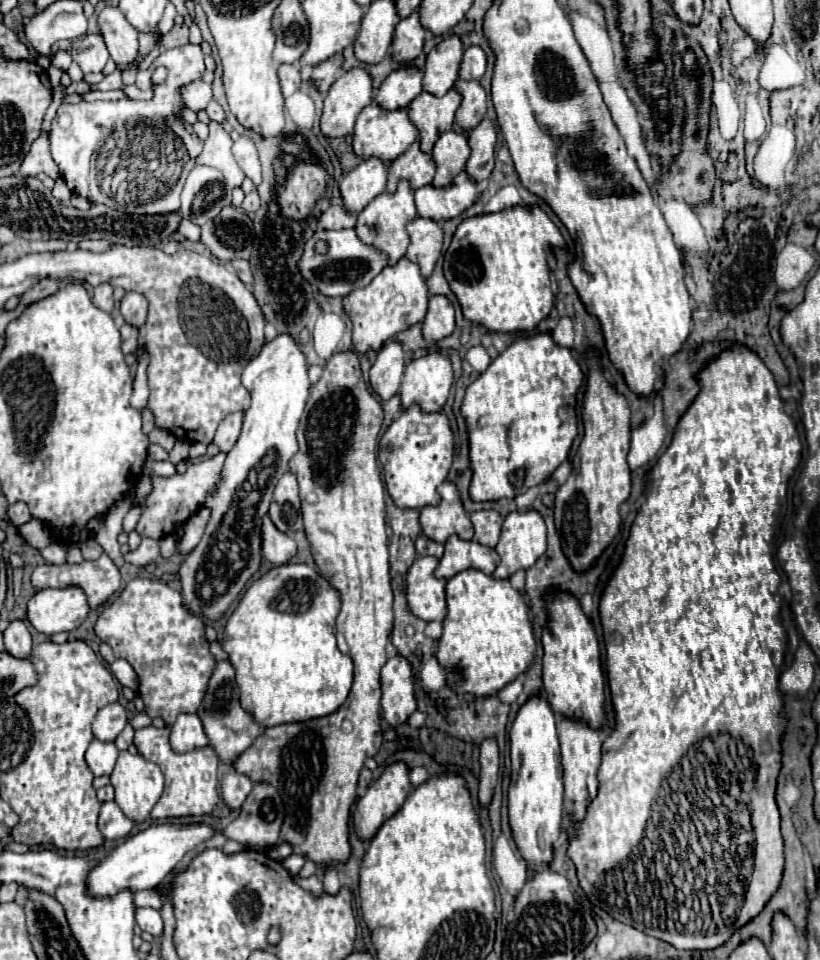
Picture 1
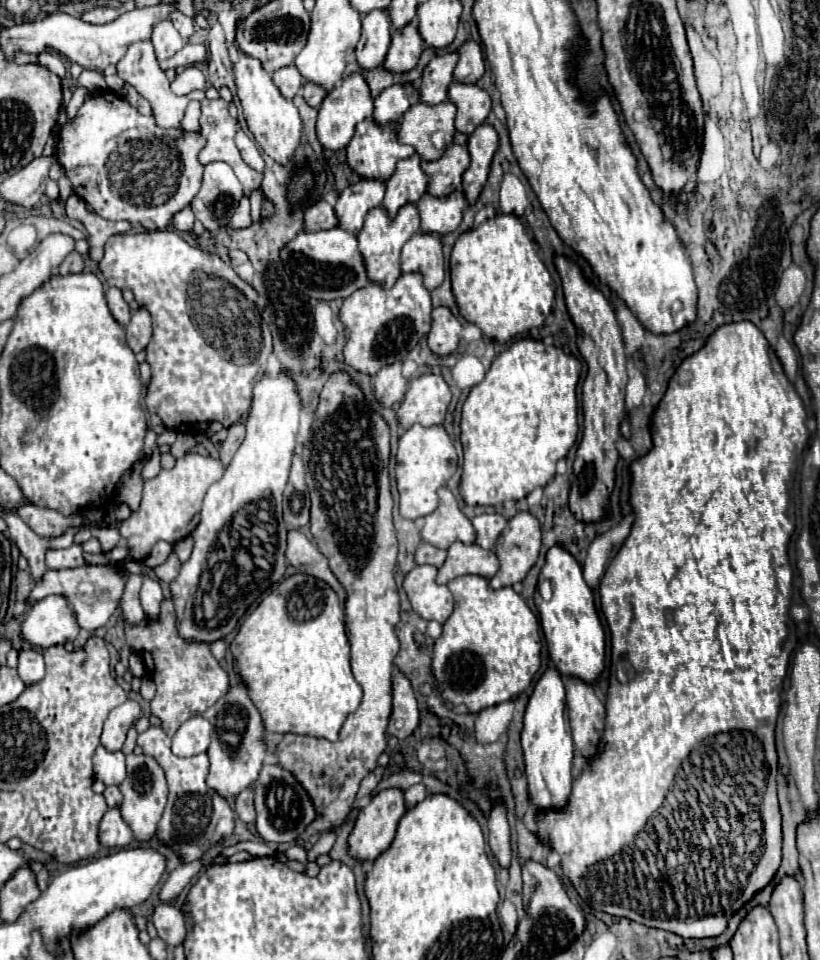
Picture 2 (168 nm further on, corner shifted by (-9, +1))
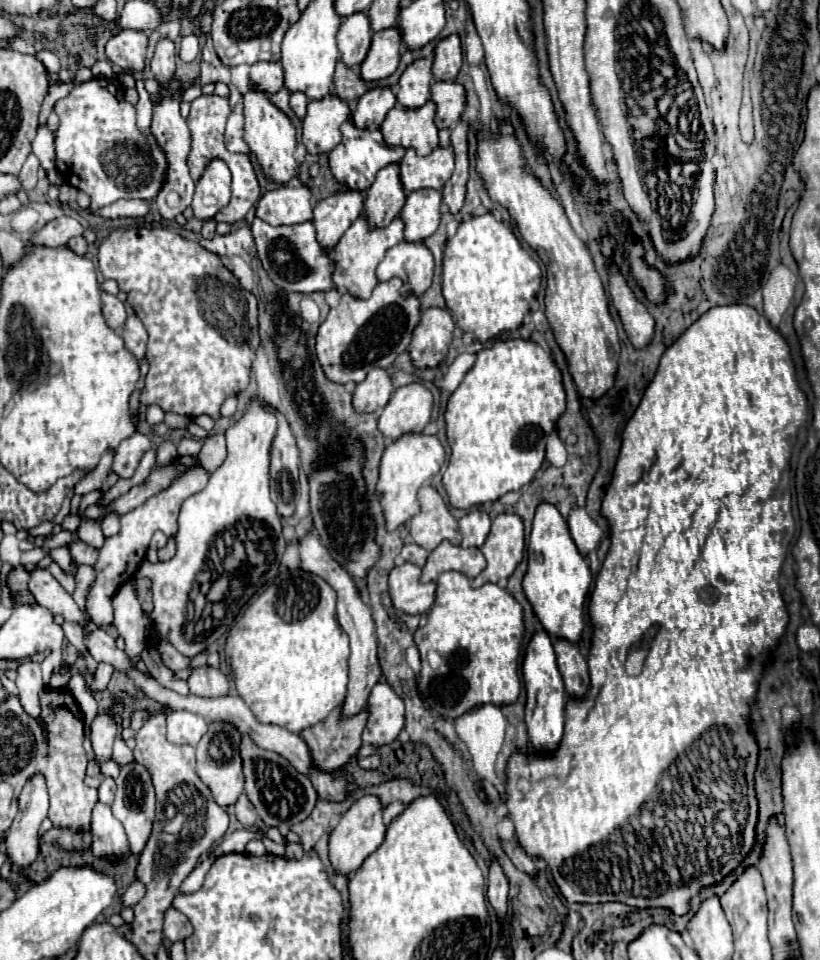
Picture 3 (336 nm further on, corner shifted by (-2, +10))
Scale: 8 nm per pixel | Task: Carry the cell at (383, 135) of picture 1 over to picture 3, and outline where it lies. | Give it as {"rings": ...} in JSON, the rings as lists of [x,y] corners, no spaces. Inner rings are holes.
{"rings":[[[346,121],[340,129],[342,129],[344,139],[330,151],[330,169],[332,169],[334,177],[350,189],[360,189],[360,191],[368,189],[380,169],[384,169],[392,161],[402,161],[402,157],[406,153],[404,147],[386,145],[380,129],[374,129],[374,131],[360,129],[352,121]]]}

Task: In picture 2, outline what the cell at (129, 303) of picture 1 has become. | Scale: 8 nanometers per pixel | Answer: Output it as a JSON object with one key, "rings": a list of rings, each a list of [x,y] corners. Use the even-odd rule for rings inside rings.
{"rings":[[[139,308],[133,314],[131,322],[125,326],[125,332],[127,332],[127,342],[135,354],[145,350],[149,340],[151,340],[151,316],[149,316],[149,312],[145,308]]]}

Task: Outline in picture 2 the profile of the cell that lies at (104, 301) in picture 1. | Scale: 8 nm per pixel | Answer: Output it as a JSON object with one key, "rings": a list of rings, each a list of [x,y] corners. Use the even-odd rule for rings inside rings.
{"rings":[[[109,288],[105,296],[107,296],[107,304],[109,304],[109,310],[111,310],[113,318],[121,326],[127,326],[127,322],[131,320],[131,314],[129,314],[129,304],[121,296],[121,290],[119,288]]]}

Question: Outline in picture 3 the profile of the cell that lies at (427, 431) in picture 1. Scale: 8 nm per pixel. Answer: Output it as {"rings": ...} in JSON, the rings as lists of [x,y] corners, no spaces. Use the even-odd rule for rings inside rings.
{"rings":[[[404,433],[400,439],[392,441],[386,447],[380,461],[380,479],[376,489],[380,493],[380,503],[384,507],[388,529],[396,529],[398,525],[408,523],[416,513],[420,513],[418,489],[440,471],[444,461],[446,461],[446,451],[436,435]]]}

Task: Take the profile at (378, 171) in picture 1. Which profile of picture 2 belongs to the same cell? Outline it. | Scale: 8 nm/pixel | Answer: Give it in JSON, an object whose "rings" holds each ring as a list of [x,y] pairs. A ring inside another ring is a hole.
{"rings":[[[359,180],[353,186],[347,186],[335,204],[335,216],[339,218],[339,228],[349,234],[359,234],[367,212],[375,206],[381,206],[385,194],[385,184],[375,180]]]}

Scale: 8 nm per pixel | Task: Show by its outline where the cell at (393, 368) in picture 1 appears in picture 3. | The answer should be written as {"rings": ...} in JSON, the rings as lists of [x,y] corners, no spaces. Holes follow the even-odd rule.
{"rings":[[[370,369],[366,379],[356,385],[354,391],[354,405],[356,411],[366,413],[366,411],[380,411],[388,399],[394,393],[394,385],[390,379],[390,373],[386,369]]]}

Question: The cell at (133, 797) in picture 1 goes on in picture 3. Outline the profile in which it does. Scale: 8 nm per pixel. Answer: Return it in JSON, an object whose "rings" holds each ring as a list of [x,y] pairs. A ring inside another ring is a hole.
{"rings":[[[138,761],[122,765],[116,785],[118,785],[118,789],[116,789],[116,799],[112,803],[112,813],[126,829],[126,835],[130,841],[130,851],[138,855],[138,853],[142,853],[142,849],[148,841],[152,821],[154,821],[154,785],[152,785],[150,771]]]}

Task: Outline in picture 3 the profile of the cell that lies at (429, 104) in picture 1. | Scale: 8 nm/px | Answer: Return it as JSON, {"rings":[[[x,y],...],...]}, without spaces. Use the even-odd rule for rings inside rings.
{"rings":[[[432,99],[418,109],[396,105],[388,111],[380,127],[384,133],[384,141],[388,141],[388,145],[402,145],[406,149],[412,147],[416,149],[416,153],[428,155],[439,143],[434,117],[436,103]]]}

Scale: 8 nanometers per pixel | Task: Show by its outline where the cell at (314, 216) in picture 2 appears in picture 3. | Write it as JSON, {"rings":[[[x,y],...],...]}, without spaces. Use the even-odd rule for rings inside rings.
{"rings":[[[306,185],[280,187],[266,191],[258,205],[256,215],[270,225],[296,225],[314,219],[314,197]]]}

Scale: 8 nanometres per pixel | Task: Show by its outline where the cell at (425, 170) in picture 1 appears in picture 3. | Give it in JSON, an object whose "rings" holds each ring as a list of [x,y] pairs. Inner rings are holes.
{"rings":[[[392,163],[384,167],[370,189],[366,191],[364,213],[368,213],[368,221],[376,227],[388,225],[404,207],[406,203],[406,189],[400,179],[400,165]]]}

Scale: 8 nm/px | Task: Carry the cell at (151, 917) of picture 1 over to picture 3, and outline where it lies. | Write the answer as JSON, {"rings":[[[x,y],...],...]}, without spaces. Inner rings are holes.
{"rings":[[[170,907],[166,913],[164,913],[164,937],[168,941],[184,941],[186,937],[192,935],[192,925],[188,921],[188,917],[184,917],[178,909]]]}

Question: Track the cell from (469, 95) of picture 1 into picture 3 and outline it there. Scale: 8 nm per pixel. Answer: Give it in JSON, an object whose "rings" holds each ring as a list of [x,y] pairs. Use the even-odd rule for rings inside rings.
{"rings":[[[436,81],[432,85],[432,101],[436,101],[436,127],[448,129],[460,121],[466,107],[466,89],[456,81]]]}

